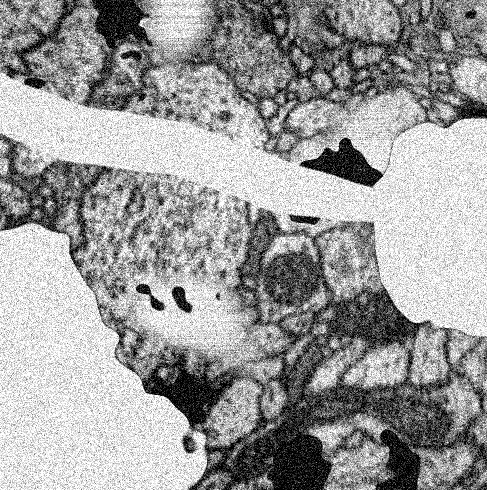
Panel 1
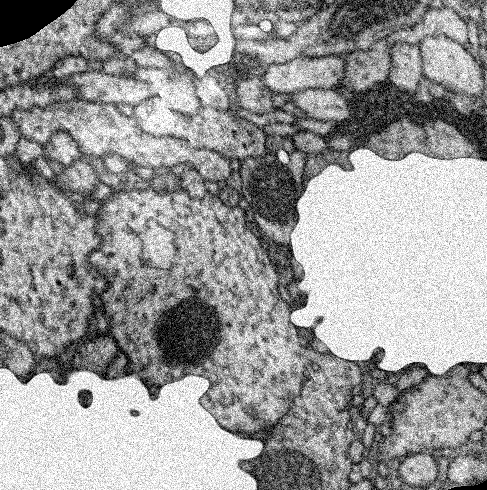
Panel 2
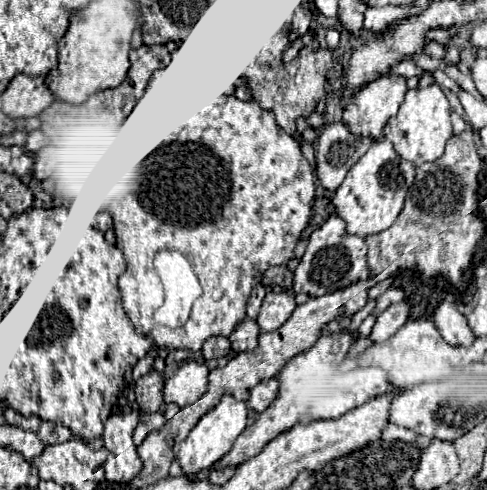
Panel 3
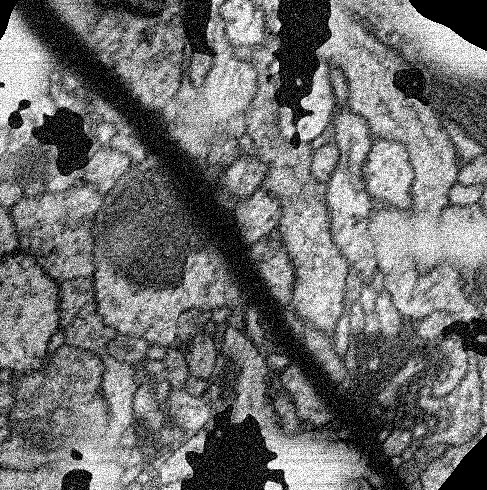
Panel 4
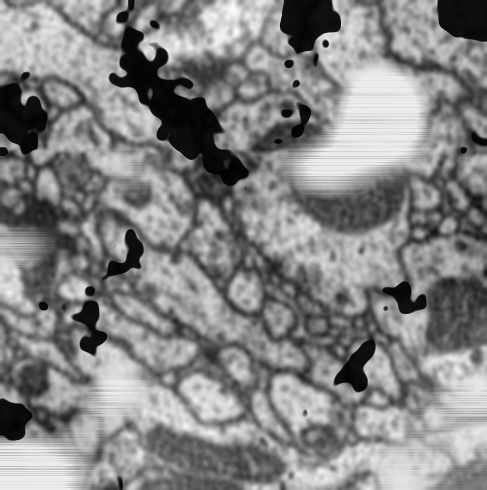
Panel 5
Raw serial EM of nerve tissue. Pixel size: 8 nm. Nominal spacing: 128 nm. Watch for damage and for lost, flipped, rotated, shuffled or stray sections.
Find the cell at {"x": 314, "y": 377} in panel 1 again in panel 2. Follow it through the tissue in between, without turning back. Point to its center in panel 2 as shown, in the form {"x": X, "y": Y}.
{"x": 320, "y": 103}

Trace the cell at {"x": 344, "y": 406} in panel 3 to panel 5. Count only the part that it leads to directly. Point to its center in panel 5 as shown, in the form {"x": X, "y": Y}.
{"x": 212, "y": 401}

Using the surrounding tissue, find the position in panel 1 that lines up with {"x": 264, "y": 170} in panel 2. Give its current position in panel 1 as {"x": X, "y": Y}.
{"x": 294, "y": 301}

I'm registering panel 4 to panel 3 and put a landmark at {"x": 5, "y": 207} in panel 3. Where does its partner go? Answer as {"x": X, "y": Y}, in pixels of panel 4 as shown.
{"x": 68, "y": 96}

